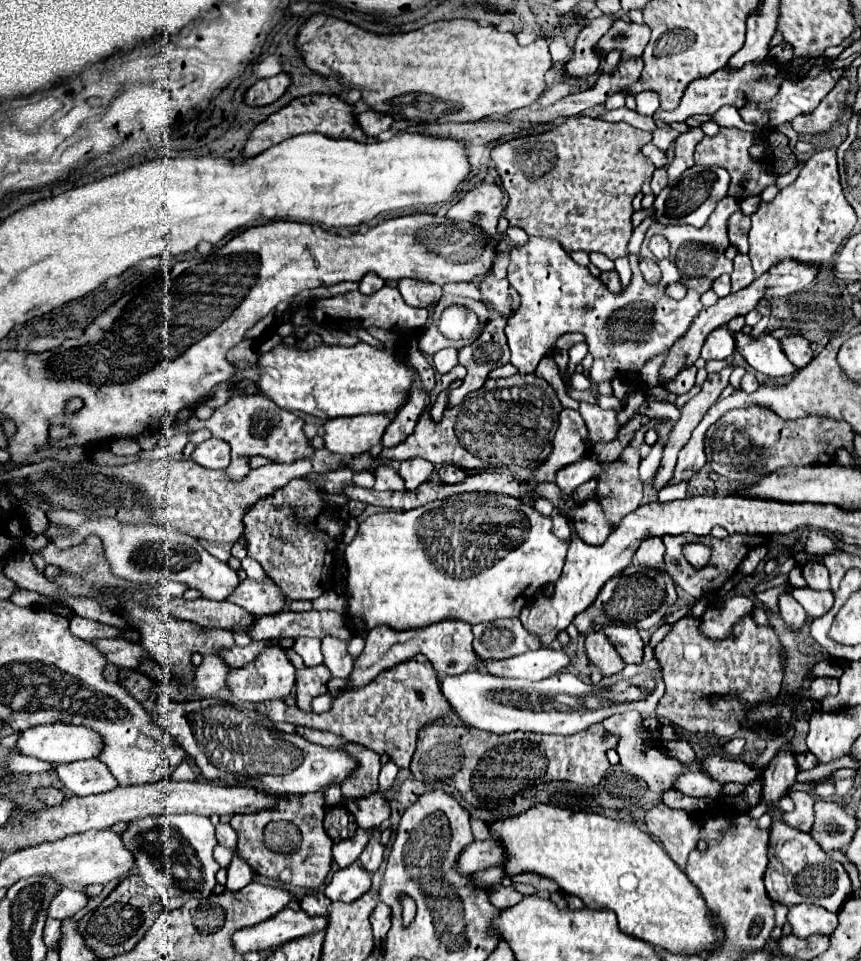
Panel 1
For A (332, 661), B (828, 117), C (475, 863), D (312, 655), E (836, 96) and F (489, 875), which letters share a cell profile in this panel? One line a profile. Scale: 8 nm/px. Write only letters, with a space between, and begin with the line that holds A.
A
B E
C
D
F

